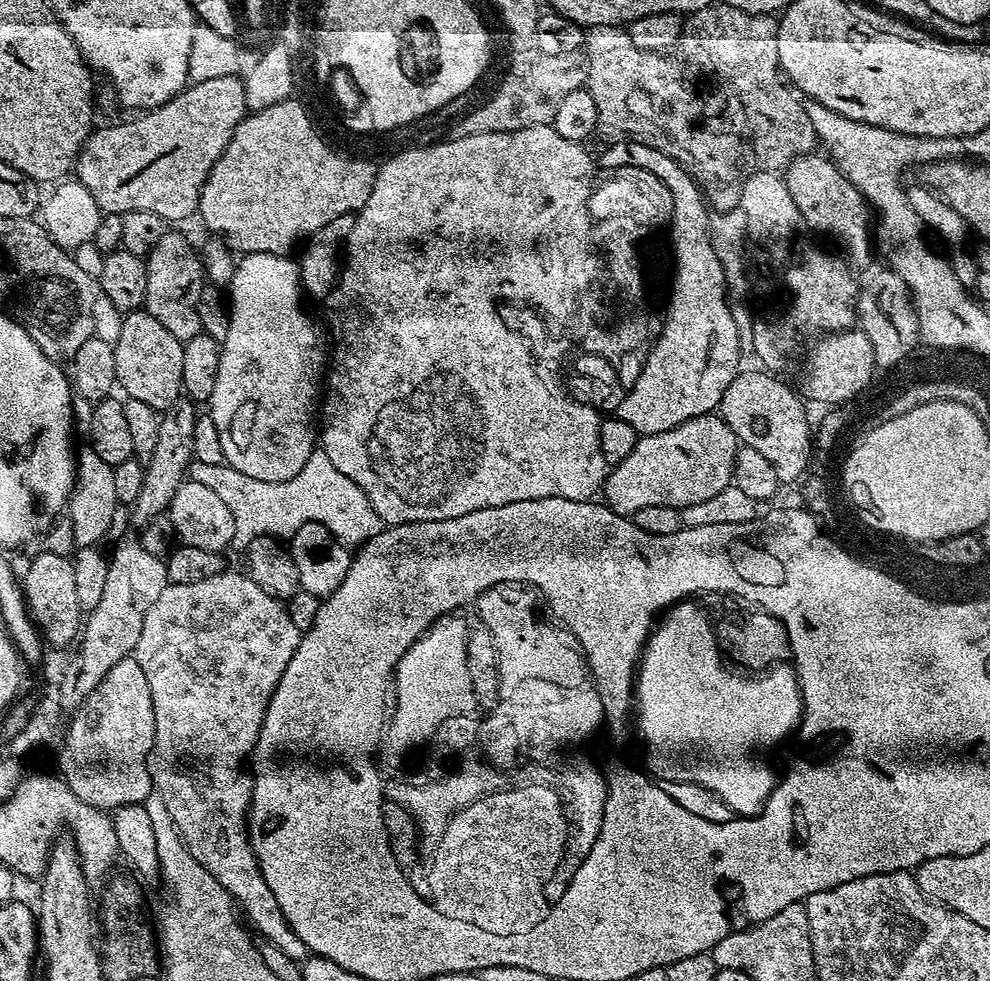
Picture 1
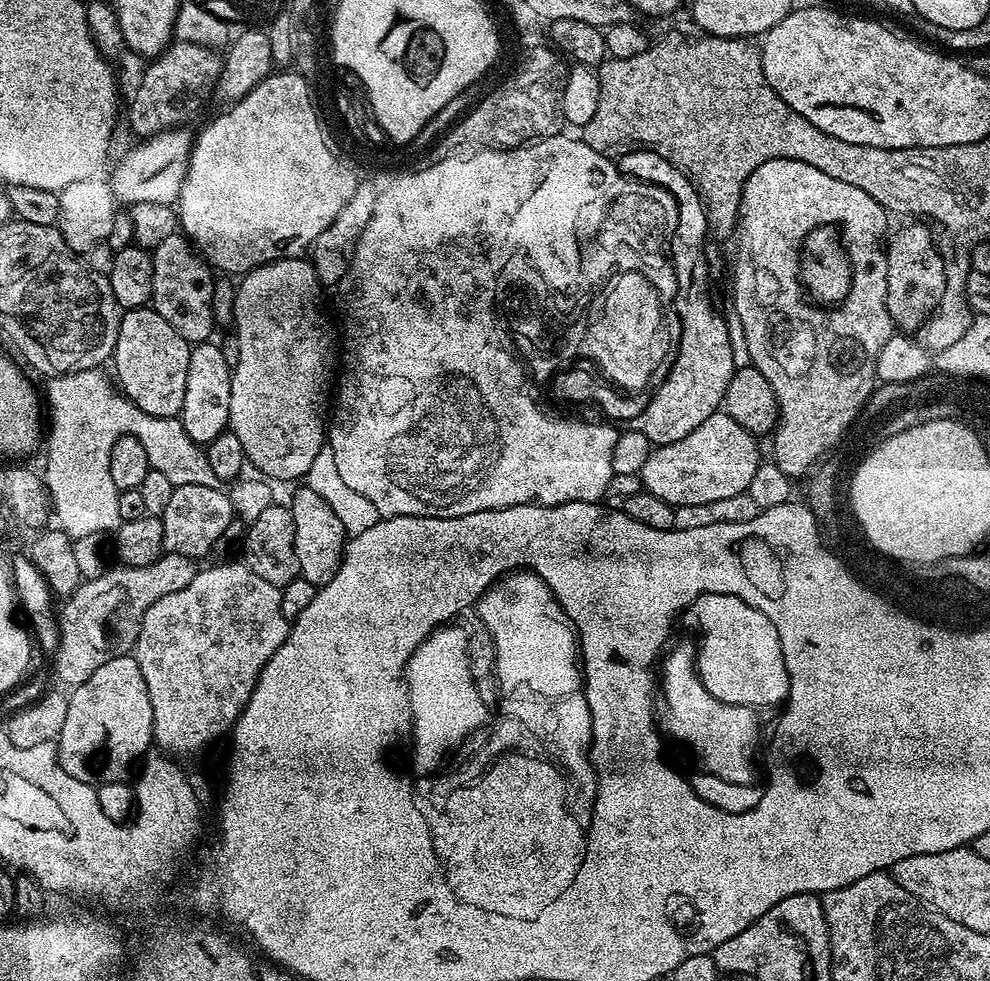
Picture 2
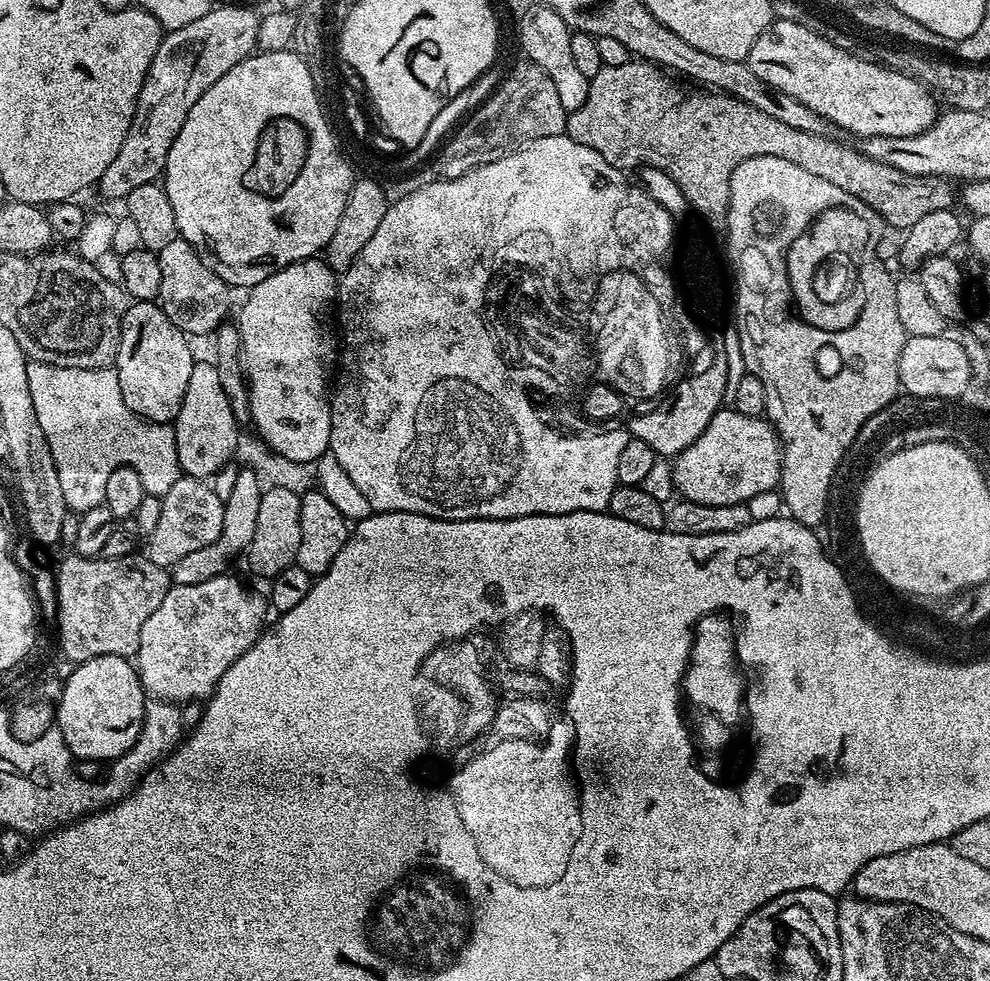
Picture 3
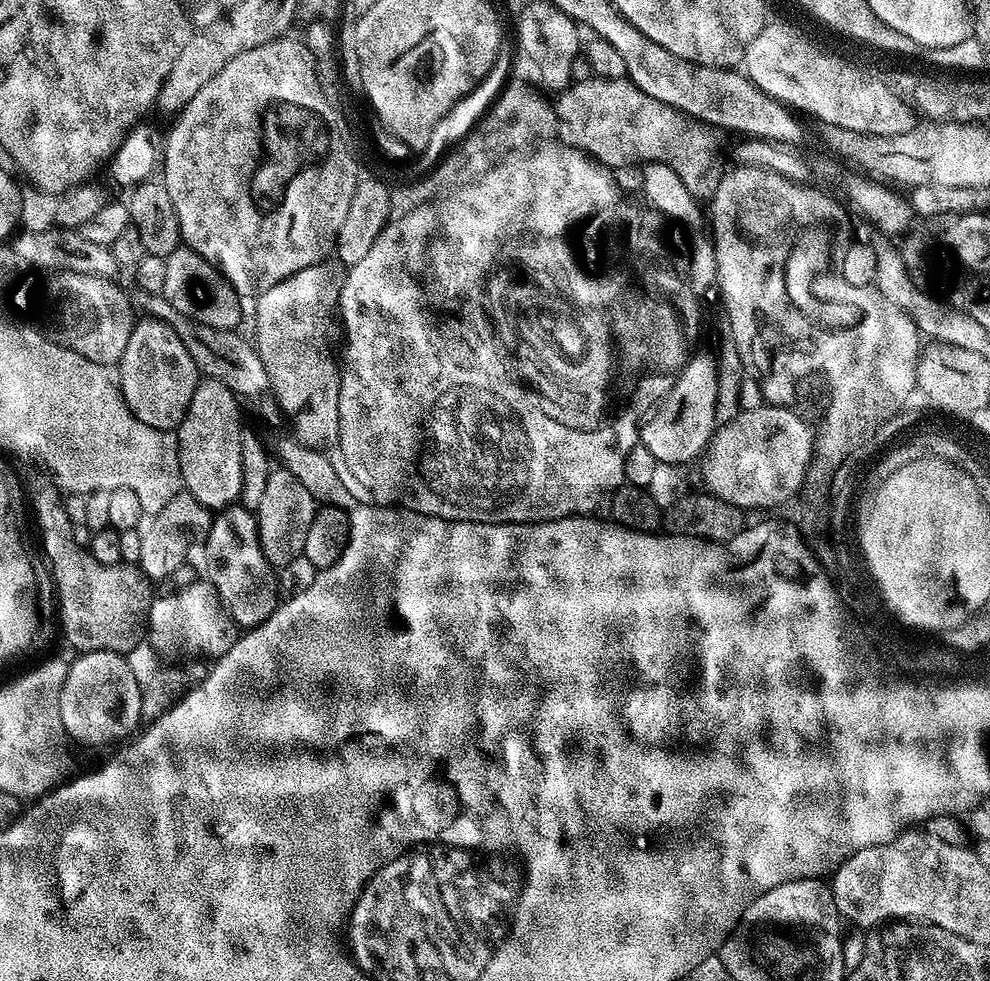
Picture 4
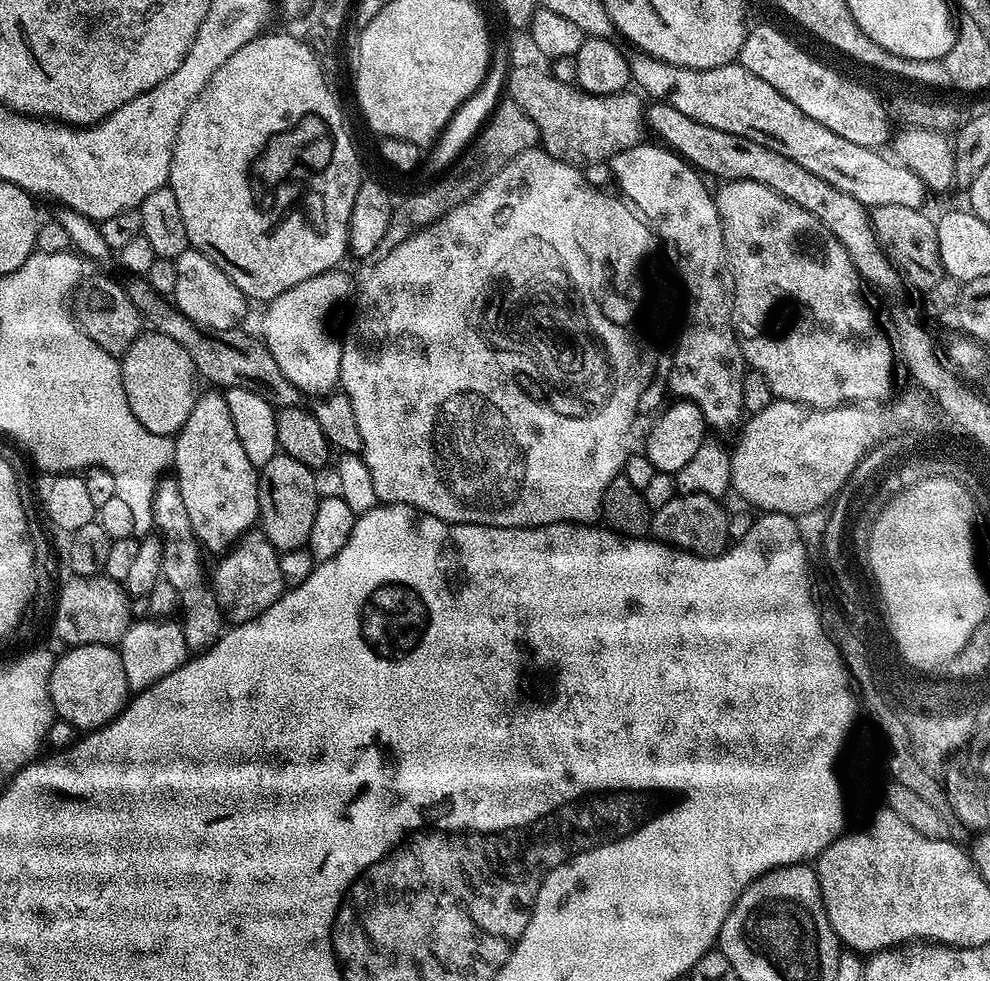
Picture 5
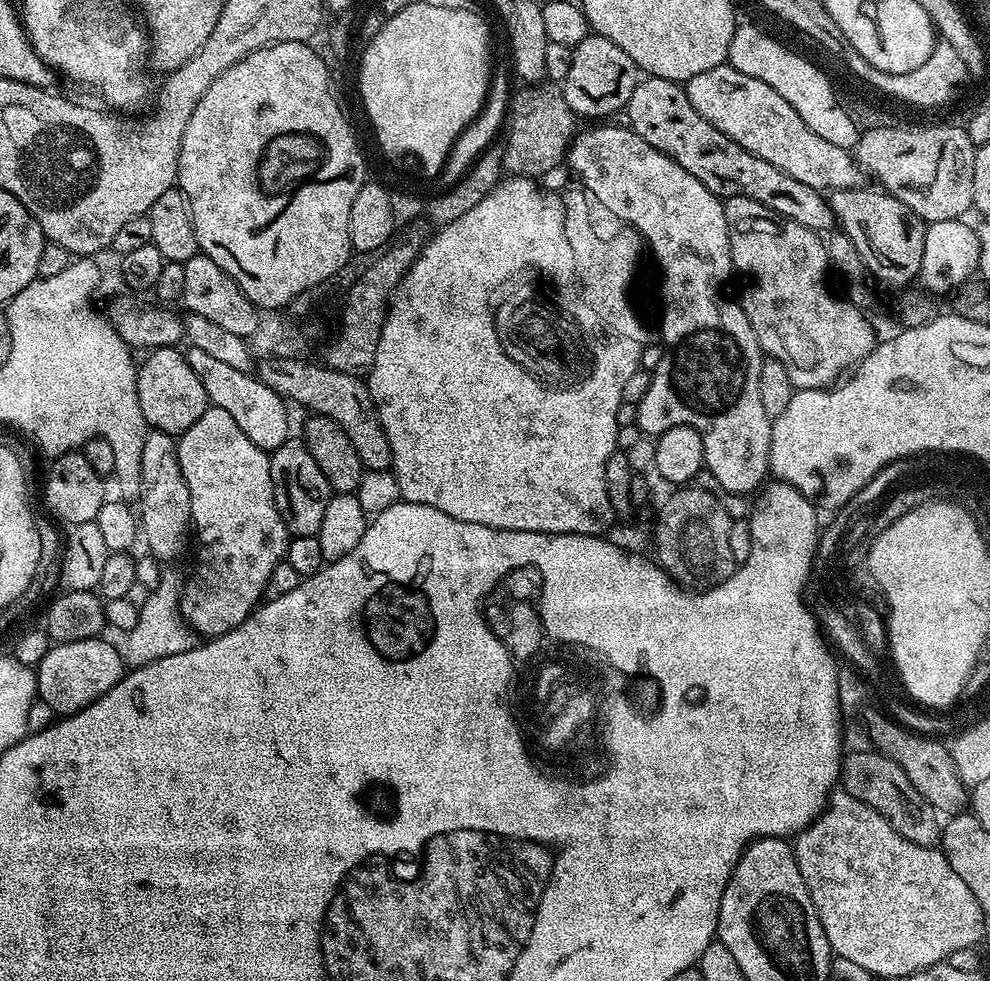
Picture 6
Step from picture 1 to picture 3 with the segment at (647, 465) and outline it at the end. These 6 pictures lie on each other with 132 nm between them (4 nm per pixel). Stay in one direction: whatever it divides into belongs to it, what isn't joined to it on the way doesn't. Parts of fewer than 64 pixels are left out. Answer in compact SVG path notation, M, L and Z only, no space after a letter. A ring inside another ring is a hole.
M724 406L714 414L714 418L710 418L710 426L706 426L706 430L702 430L702 434L698 434L698 438L686 446L686 450L676 455L672 480L683 499L702 502L702 506L747 504L754 494L771 492L779 485L781 451L780 437L764 416L747 416L731 406Z

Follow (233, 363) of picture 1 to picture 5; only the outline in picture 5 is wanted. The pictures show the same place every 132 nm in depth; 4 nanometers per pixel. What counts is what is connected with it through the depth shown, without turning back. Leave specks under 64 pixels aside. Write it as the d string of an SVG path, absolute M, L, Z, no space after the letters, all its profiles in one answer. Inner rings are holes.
M341 270L323 272L314 278L306 278L306 282L298 282L290 290L278 294L278 298L267 301L264 312L264 332L262 339L264 344L270 350L270 354L279 364L279 369L301 391L320 392L319 394L328 394L333 391L340 383L340 367L342 366L341 341L336 340L334 333L328 329L328 315L343 302L344 299L351 297L354 292L354 280L351 280L346 273Z

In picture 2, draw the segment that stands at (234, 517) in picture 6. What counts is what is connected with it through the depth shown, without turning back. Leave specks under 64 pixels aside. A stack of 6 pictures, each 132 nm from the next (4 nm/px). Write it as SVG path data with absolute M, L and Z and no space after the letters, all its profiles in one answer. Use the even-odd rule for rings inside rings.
M201 342L191 345L190 366L186 366L186 398L182 398L182 410L178 419L186 434L190 434L196 444L207 446L214 442L214 438L218 438L218 434L229 431L232 369L226 366L226 358L219 343Z

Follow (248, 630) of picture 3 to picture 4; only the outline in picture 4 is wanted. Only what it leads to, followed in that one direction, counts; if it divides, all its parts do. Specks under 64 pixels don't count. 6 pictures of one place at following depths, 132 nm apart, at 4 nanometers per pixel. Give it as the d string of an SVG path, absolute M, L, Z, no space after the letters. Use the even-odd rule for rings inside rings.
M197 582L185 588L171 590L165 596L157 595L148 611L146 640L157 652L201 652L215 658L226 654L234 646L238 635L235 621L219 602L219 596L207 582Z

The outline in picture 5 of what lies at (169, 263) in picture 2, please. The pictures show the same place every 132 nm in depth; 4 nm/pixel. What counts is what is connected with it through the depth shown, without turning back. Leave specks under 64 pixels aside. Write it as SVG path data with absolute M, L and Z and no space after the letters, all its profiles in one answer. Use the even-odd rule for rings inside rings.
M188 247L181 256L175 260L178 270L178 279L172 291L171 299L174 306L186 318L190 318L192 323L209 330L230 330L239 329L244 320L244 315L248 312L250 301L247 296L230 282L230 278L206 254L196 251L193 247Z

